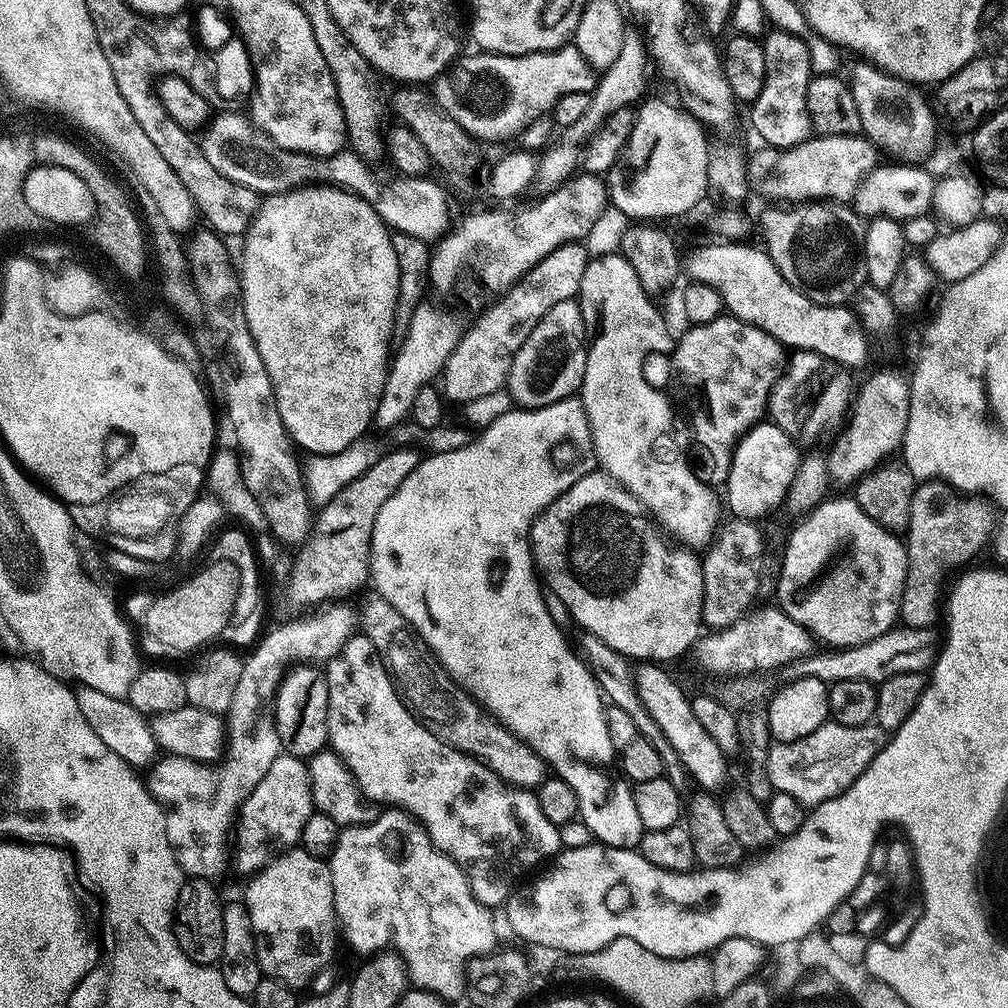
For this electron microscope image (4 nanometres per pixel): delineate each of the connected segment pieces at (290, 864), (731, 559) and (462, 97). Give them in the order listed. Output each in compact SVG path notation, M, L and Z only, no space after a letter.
M297 846L281 852L247 884L242 902L248 907L256 935L261 973L286 982L291 988L307 989L314 974L333 963L336 936L338 940L334 886L327 863Z
M729 519L719 527L709 545L702 563L702 614L703 625L711 631L720 631L738 621L754 605L760 588L764 564L764 536L755 521Z
M565 46L563 48L556 48L553 52L531 52L525 56L500 56L496 52L485 52L483 50L475 53L477 56L472 56L465 62L464 68L453 67L451 69L452 76L449 74L441 74L436 77L434 81L434 99L439 104L440 109L445 112L447 116L452 116L454 122L458 122L458 126L462 126L466 131L480 142L483 140L500 140L503 136L512 136L521 131L533 118L541 117L543 114L551 113L552 107L558 102L558 98L562 98L562 94L574 94L575 92L593 93L596 90L598 81L597 73L586 62L586 58L582 58L582 54L574 46Z

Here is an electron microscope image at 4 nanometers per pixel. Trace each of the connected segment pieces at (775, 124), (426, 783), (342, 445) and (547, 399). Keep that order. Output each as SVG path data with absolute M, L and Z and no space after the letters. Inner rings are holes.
M782 28L765 31L762 43L766 54L766 82L762 82L762 94L750 104L752 128L769 148L794 148L814 135L810 110L806 110L806 90L814 75L810 50L802 38Z
M363 634L351 636L339 654L327 661L326 675L331 751L346 762L366 799L377 806L403 810L423 824L432 845L464 869L474 898L485 908L496 910L499 904L507 905L512 893L521 887L523 876L531 877L539 864L547 865L560 855L560 829L542 814L535 791L517 790L505 784L485 764L443 744L426 726L419 724L396 693L396 685L370 638Z
M309 186L296 188L293 192L278 196L267 197L261 203L260 210L253 220L244 242L244 265L241 263L238 268L244 317L250 326L254 346L258 346L258 354L262 354L262 362L266 362L266 374L270 374L270 382L274 386L278 414L282 414L282 422L297 449L305 448L312 456L338 454L350 445L357 443L361 439L360 435L368 427L370 429L373 427L380 395L386 386L394 310L396 309L396 299L400 293L398 258L394 258L392 232L385 224L384 219L372 209L372 205L367 204L360 196L331 186Z
M575 299L558 302L558 306L546 310L546 314L542 314L542 322L538 322L538 326L534 326L530 338L526 338L526 342L522 342L522 346L518 346L518 354L514 354L512 359L506 390L512 395L513 401L521 409L527 410L530 408L545 408L554 402L562 402L575 397L584 384L589 343L590 329L588 323L584 321L582 310ZM552 336L560 336L560 338L566 340L566 350L568 350L570 362L568 362L566 370L562 372L562 376L558 378L558 382L554 384L554 388L548 388L544 392L544 388L532 388L532 370L534 370L534 352L536 352L534 348L542 348L544 342Z

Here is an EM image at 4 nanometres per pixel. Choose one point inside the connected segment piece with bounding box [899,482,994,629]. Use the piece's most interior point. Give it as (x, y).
(943, 533)

